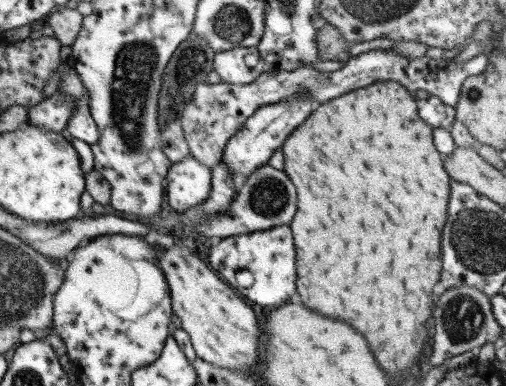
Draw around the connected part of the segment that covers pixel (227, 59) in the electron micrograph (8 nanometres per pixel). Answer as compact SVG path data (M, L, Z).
M253 47L224 50L213 55L213 70L221 81L229 84L243 85L253 82L264 70L265 64L260 59L255 67L247 67L243 63L245 54L257 54Z

